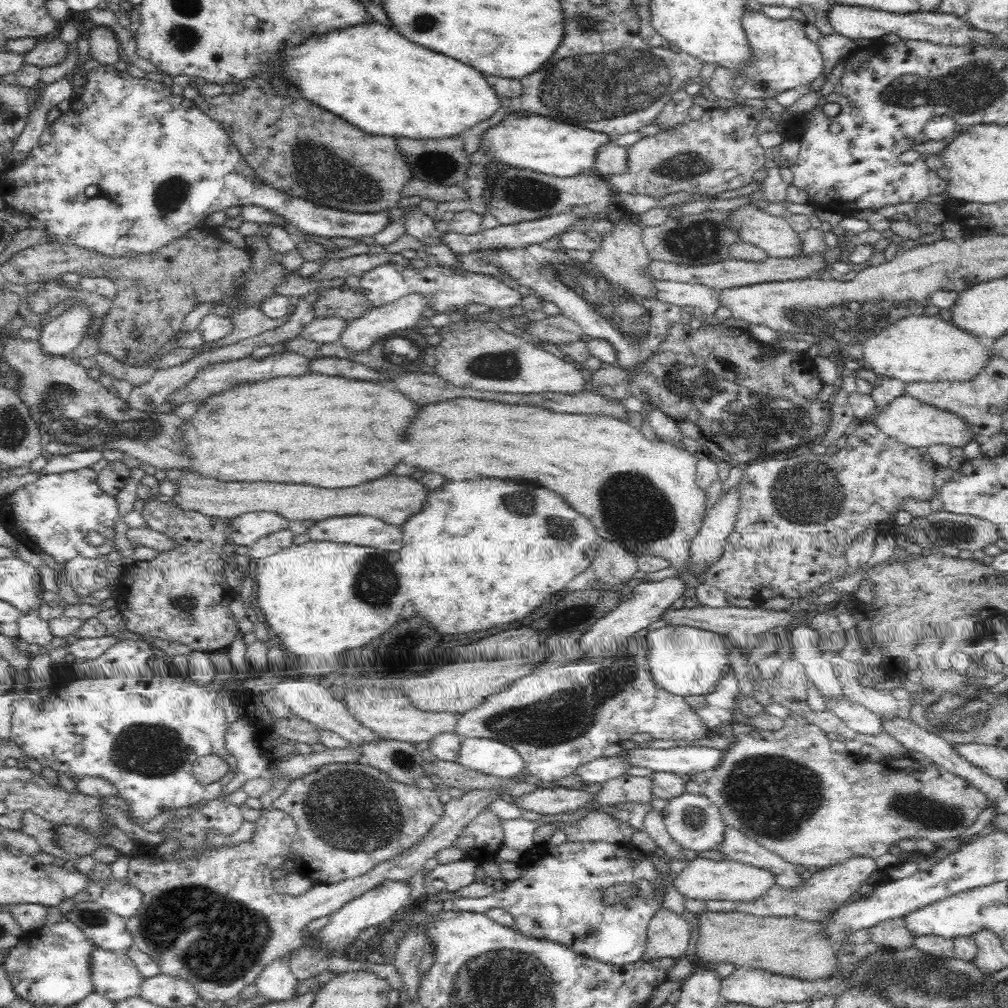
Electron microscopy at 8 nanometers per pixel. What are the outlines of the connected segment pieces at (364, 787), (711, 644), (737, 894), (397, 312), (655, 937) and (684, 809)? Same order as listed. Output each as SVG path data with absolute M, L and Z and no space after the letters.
M328 762L328 764L319 766L310 774L306 774L306 776L302 776L302 778L290 781L284 792L274 800L273 807L286 812L287 815L290 815L297 826L297 840L293 842L292 847L289 849L289 856L290 860L293 862L294 869L300 875L306 876L308 879L312 880L314 884L322 883L327 885L336 884L343 880L360 878L360 876L370 873L380 864L391 860L394 856L400 855L408 848L411 848L411 846L416 845L423 836L441 820L445 808L445 806L440 803L436 791L418 789L414 785L396 782L394 779L389 777L388 773L382 772L368 764L358 762L346 762L346 764L343 762L342 764L338 762Z
M666 624L648 631L644 640L649 644L646 667L650 669L654 685L664 692L683 697L707 695L715 691L726 673L732 671L726 658L731 645L727 637L714 632Z
M706 858L693 859L686 864L684 870L674 875L672 884L676 891L685 899L700 901L754 901L764 895L775 883L775 877L760 868L753 868L740 862L728 862L727 860L706 860Z
M412 293L403 296L401 299L395 300L386 306L373 308L370 312L364 313L360 318L352 321L346 321L346 328L342 330L338 344L342 346L349 355L362 354L366 350L370 350L378 340L396 332L396 330L404 330L415 326L418 319L421 318L422 310L430 304L430 297Z
M663 907L648 922L646 946L640 956L642 962L654 962L663 958L680 959L688 954L690 924L678 914Z
M686 791L671 798L660 811L669 836L680 844L682 849L694 850L697 853L716 849L723 840L725 823L719 808L706 796Z

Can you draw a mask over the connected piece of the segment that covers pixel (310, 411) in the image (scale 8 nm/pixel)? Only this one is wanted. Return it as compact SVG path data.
M312 373L298 377L282 376L259 382L244 382L196 403L196 412L192 418L188 422L183 420L180 437L186 440L188 446L184 448L188 454L186 457L192 456L194 460L198 460L198 472L202 472L202 476L218 478L225 482L286 482L312 484L320 488L348 488L388 474L388 470L394 468L394 464L382 462L396 454L396 462L404 458L398 452L404 442L402 434L408 420L414 416L414 412L418 412L418 406L410 402L406 396L400 396L400 392L396 390L386 390L370 381Z

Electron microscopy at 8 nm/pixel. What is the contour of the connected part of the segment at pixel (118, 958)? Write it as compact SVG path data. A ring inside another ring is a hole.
M94 946L88 961L92 987L96 994L105 996L113 1003L138 996L144 979L126 953Z

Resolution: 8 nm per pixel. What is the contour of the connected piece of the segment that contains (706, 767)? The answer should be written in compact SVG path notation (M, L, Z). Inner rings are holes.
M623 745L623 749L614 757L620 757L626 765L638 766L638 768L649 768L654 773L665 772L677 774L681 777L692 778L698 772L709 773L712 768L716 768L722 760L722 749L709 748L699 745L688 745L685 747L671 747L666 749L649 748L642 745Z

